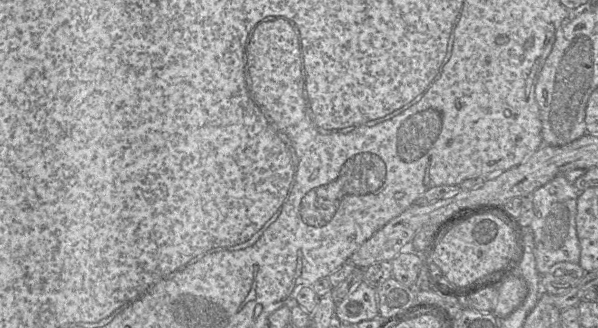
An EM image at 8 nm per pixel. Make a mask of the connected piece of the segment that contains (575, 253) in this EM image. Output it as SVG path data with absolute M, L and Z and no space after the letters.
M564 175L555 177L531 194L534 218L531 222L535 242L535 260L538 272L542 275L556 263L580 261L581 247L576 231L577 201L580 192Z

